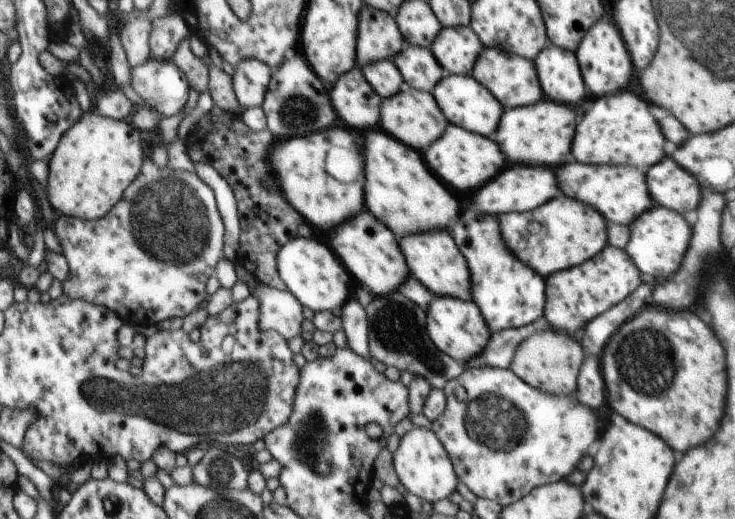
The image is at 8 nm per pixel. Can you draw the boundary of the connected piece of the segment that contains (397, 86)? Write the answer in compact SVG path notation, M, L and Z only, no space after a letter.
M392 60L372 62L361 68L364 78L382 99L392 98L398 94L404 82L402 75Z

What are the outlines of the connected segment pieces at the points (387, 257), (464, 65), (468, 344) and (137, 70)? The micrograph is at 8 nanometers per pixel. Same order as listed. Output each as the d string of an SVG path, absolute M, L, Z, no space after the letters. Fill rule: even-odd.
M369 211L356 214L354 218L348 218L336 226L330 232L330 242L326 243L350 275L373 294L398 292L398 288L411 275L406 258L398 246L397 236Z
M442 27L429 48L450 75L470 75L476 59L485 49L472 27Z
M435 296L425 312L426 330L428 330L430 340L434 342L434 346L438 350L448 354L456 362L462 364L470 362L474 356L478 356L486 348L488 340L492 338L492 332L488 330L486 322L480 314L480 308L475 306L473 302L449 296Z
M148 59L144 66L130 67L130 79L147 108L158 110L164 117L182 111L190 94L186 74L170 59Z

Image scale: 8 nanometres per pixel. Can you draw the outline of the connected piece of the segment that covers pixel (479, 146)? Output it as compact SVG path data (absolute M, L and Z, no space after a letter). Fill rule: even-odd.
M449 123L444 134L432 142L424 152L424 160L433 174L436 174L446 186L456 190L476 190L496 178L506 166L506 156L490 138L470 132L462 127Z

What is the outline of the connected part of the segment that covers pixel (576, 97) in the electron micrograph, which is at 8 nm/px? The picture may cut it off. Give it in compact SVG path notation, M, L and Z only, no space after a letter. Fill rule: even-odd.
M548 43L533 62L544 98L567 106L588 98L575 52Z

